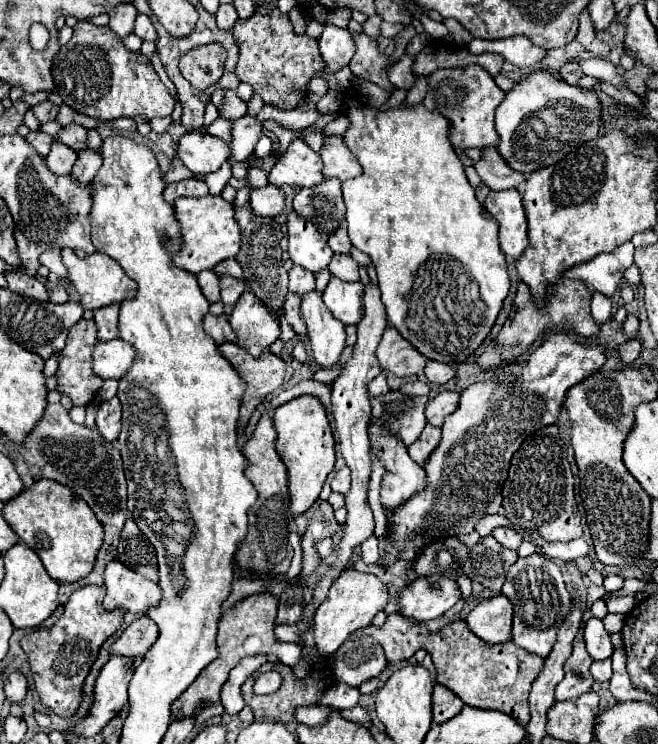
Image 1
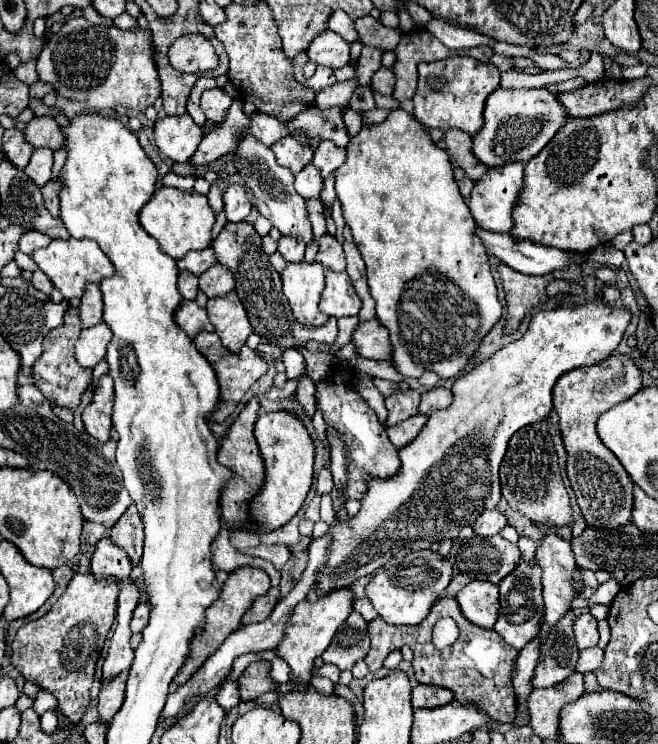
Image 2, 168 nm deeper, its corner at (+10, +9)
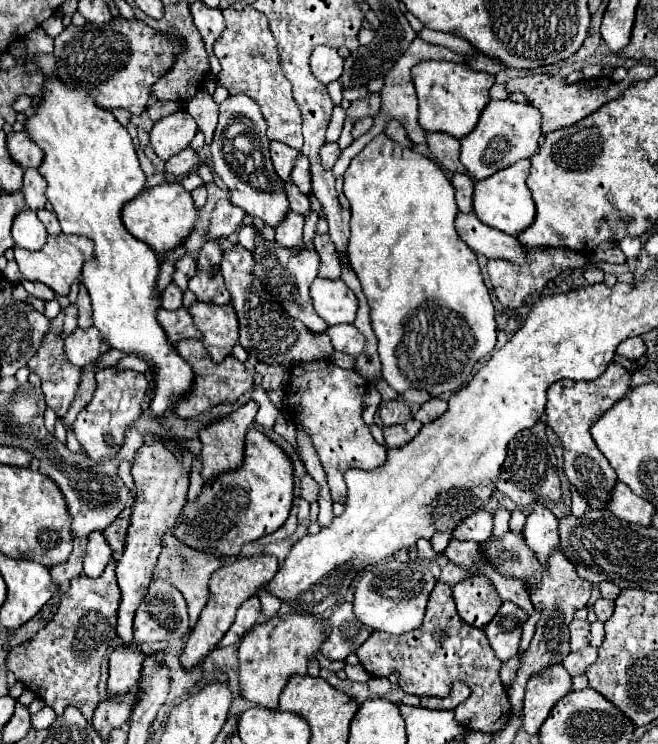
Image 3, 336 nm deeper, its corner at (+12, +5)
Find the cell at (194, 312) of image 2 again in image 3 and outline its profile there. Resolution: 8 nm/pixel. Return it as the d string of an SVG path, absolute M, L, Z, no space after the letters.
M160 308L156 318L172 344L182 338L198 338L200 340L200 332L192 324L192 318L188 316L186 308L178 308L176 312L168 312L168 310Z

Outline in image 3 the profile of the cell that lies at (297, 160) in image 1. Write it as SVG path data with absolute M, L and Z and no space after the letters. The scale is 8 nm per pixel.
M270 142L270 156L272 156L272 164L276 174L286 182L290 180L290 172L292 172L292 164L298 156L298 152L294 148L288 148L286 144L280 142Z

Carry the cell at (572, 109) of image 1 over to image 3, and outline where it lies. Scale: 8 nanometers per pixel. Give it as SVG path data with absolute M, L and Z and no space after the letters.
M510 100L490 102L476 128L460 140L460 162L466 166L474 180L484 180L496 174L500 168L508 168L522 158L532 158L540 142L540 112L526 104L516 104Z

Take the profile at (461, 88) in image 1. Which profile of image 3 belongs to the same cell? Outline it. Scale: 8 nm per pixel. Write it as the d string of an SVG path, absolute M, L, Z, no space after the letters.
M426 60L412 68L412 80L418 94L418 122L426 132L446 132L456 138L468 136L482 110L490 102L488 90L494 84L494 76L488 72L476 72L466 64Z

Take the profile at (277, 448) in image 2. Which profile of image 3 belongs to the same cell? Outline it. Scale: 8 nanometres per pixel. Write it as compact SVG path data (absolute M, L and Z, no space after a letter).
M250 428L244 444L244 462L240 468L224 472L204 482L196 500L188 500L172 534L186 546L216 554L220 558L236 558L242 544L254 542L264 534L278 530L292 508L292 464L288 456L262 432Z

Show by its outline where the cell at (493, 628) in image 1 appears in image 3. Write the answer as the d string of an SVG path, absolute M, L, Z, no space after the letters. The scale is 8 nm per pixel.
M470 576L454 586L454 602L460 618L476 628L484 628L498 608L502 600L486 576Z

